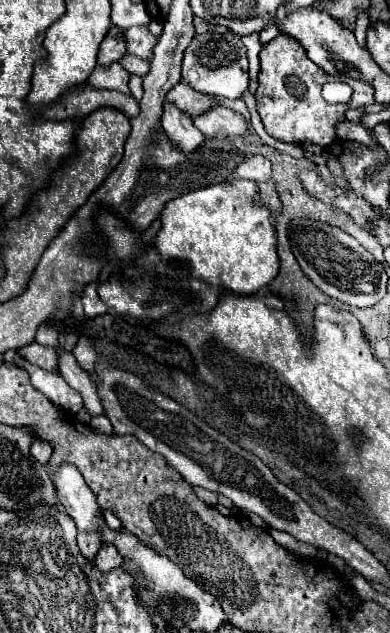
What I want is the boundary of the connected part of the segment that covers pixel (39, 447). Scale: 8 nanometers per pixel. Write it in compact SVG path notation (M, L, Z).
M39 439L31 445L31 455L33 455L39 463L47 463L51 451L53 451L53 445L49 445L49 443L45 443L45 441L39 441Z

